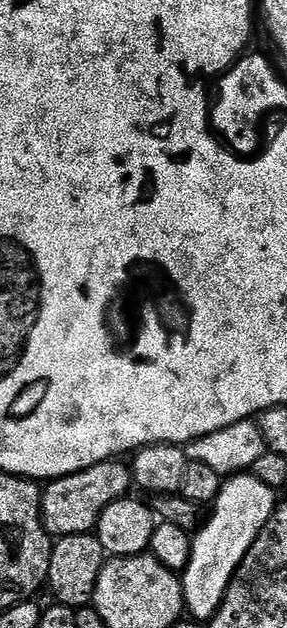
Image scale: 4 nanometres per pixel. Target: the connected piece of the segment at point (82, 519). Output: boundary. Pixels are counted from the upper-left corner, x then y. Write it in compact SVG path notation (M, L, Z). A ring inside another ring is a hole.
M122 460L92 464L92 468L47 481L42 490L42 523L46 533L55 539L91 533L97 527L100 512L104 512L108 504L127 497L131 490L130 467Z

